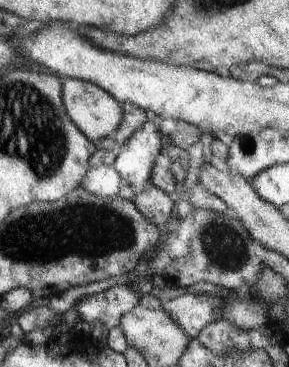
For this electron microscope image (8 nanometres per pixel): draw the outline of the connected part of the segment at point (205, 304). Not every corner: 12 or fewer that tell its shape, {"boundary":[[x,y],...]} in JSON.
{"boundary":[[185,292],[159,308],[195,339],[220,318],[222,300]]}

